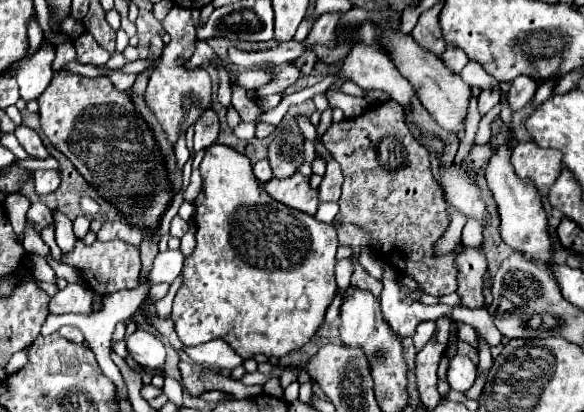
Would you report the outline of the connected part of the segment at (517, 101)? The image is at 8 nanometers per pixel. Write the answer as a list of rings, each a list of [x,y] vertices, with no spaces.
[[[518,76],[516,80],[512,80],[512,88],[508,92],[508,102],[512,110],[520,110],[524,104],[528,104],[534,94],[536,94],[538,82],[532,80],[530,76]]]

